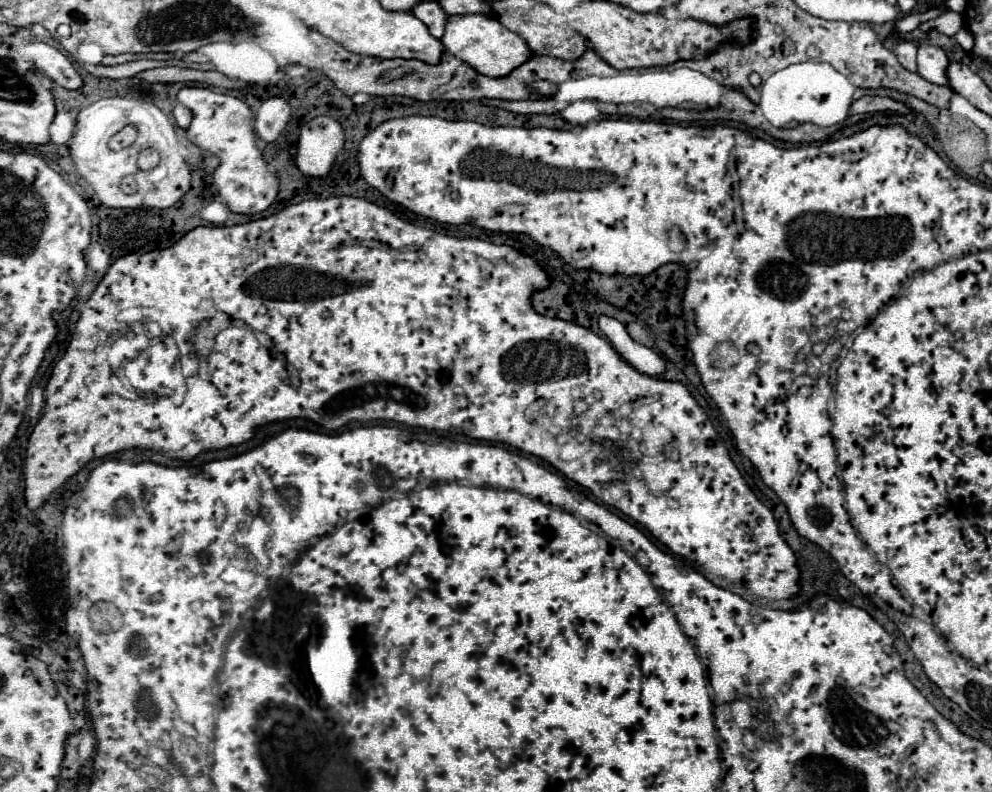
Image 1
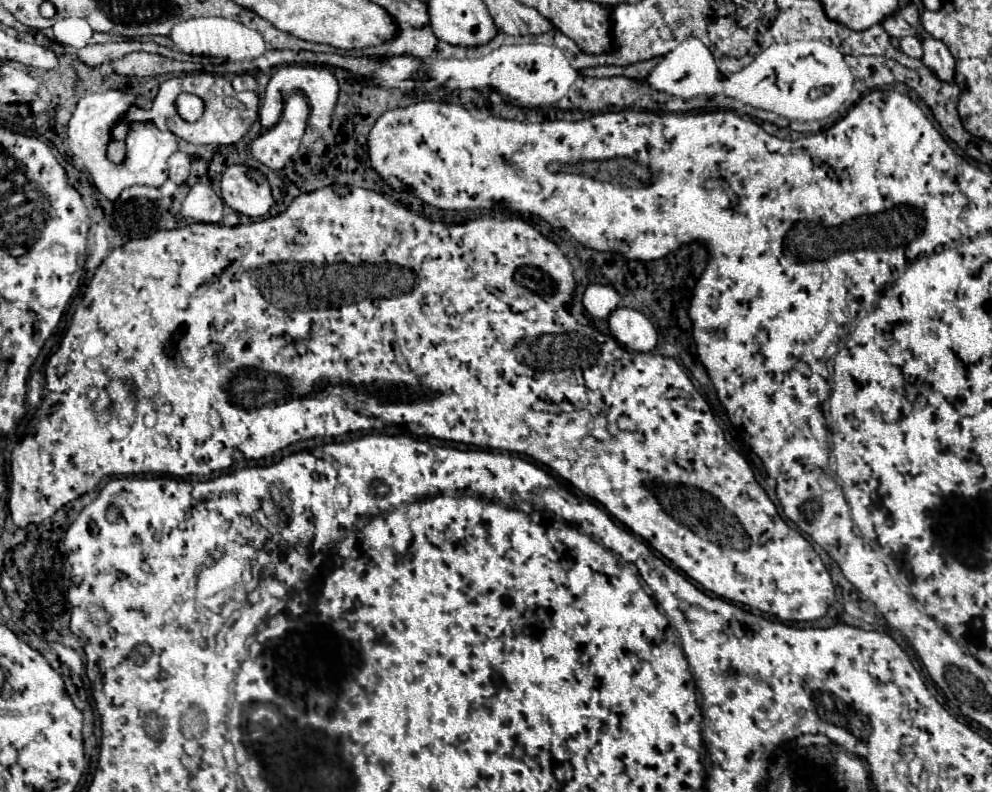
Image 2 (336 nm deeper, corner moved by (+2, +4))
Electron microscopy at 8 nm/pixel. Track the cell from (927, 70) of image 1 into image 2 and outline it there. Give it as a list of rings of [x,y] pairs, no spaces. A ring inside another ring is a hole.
[[[915,36],[899,38],[899,48],[909,58],[921,58],[921,46],[919,46],[919,40]]]

